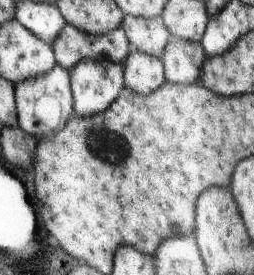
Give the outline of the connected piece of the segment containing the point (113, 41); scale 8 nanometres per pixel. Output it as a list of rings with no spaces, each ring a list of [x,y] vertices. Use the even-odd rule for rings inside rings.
[[[68,23],[51,46],[56,52],[57,64],[65,67],[67,71],[85,58],[123,64],[132,52],[128,36],[122,28],[106,34],[93,35]]]

